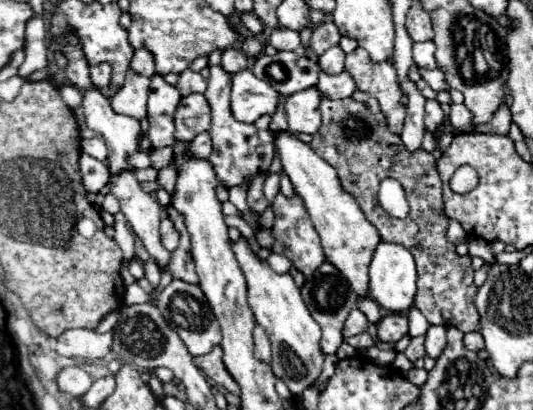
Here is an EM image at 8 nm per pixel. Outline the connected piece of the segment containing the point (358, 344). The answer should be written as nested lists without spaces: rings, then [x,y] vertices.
[[[365,331],[365,333],[359,333],[359,335],[355,335],[355,337],[351,337],[351,339],[347,339],[347,343],[351,345],[351,347],[355,347],[355,349],[369,349],[371,345],[375,345],[375,339]]]

